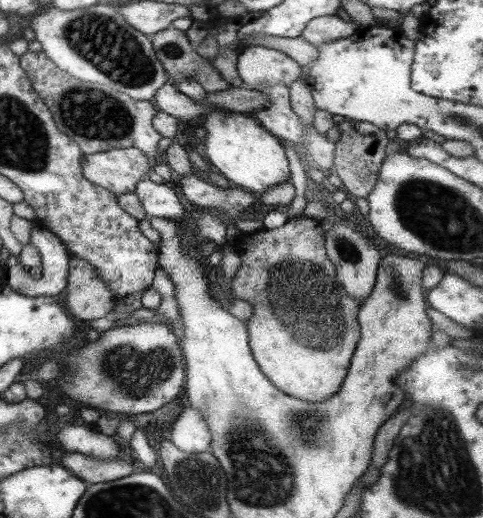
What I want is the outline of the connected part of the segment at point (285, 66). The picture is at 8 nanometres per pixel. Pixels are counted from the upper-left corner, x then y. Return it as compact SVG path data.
M257 45L244 47L237 55L235 64L239 78L249 89L277 84L288 87L302 71L286 54Z

